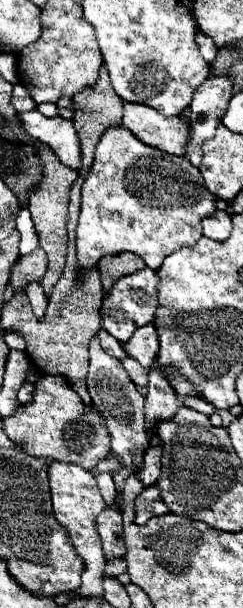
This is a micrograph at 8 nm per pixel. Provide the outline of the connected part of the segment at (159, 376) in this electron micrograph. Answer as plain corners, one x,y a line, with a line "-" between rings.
152,367
148,371
148,393
146,393
146,427
154,427
158,421
172,419
180,407
190,407
205,415
212,415
216,408
202,398
180,397
176,395
176,389
168,383
166,375

